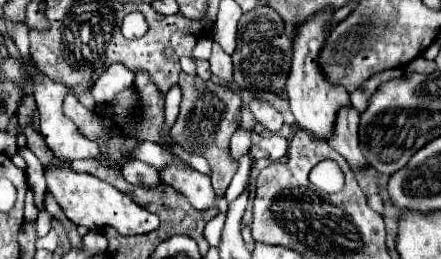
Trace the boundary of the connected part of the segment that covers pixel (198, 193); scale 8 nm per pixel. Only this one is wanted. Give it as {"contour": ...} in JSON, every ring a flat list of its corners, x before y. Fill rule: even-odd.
{"contour":[[175,164,161,174,161,180,179,194,183,194,195,210,209,210,209,208,219,208,221,212,227,210,227,200,225,198,217,200,209,176,203,176,193,168,183,170,181,164]]}

